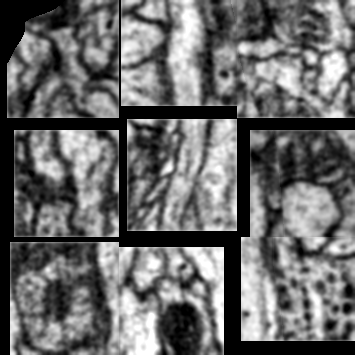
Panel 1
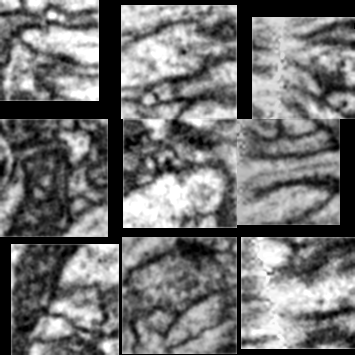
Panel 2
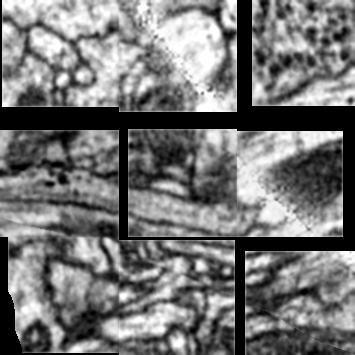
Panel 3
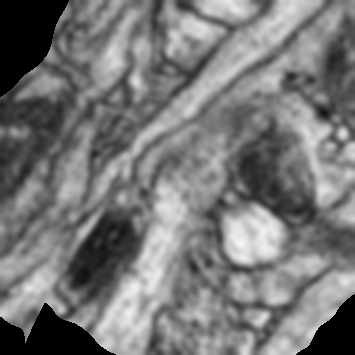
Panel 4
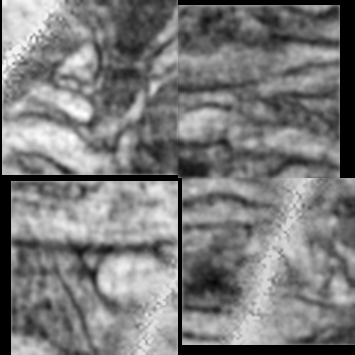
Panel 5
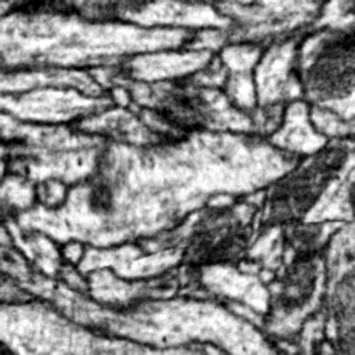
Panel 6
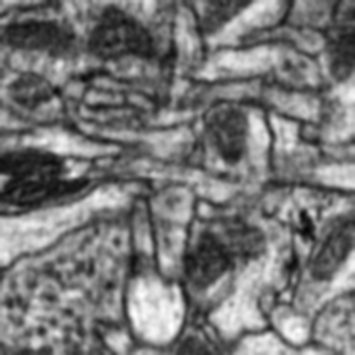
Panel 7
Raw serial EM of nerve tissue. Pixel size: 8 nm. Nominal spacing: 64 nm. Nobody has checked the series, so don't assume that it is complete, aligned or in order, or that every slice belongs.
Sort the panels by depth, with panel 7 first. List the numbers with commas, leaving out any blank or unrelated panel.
7, 3, 4, 1, 5, 6, 2

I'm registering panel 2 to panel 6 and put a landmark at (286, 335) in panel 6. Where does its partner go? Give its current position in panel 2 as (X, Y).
(11, 59)

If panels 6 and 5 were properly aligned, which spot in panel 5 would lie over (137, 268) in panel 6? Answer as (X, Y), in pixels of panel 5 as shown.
(122, 282)

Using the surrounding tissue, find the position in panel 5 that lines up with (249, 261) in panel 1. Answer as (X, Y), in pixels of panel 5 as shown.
(77, 222)

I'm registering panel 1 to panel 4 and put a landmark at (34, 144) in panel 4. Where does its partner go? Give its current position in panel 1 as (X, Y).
(74, 263)

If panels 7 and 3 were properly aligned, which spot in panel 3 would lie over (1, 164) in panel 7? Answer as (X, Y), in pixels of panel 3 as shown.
(325, 195)

